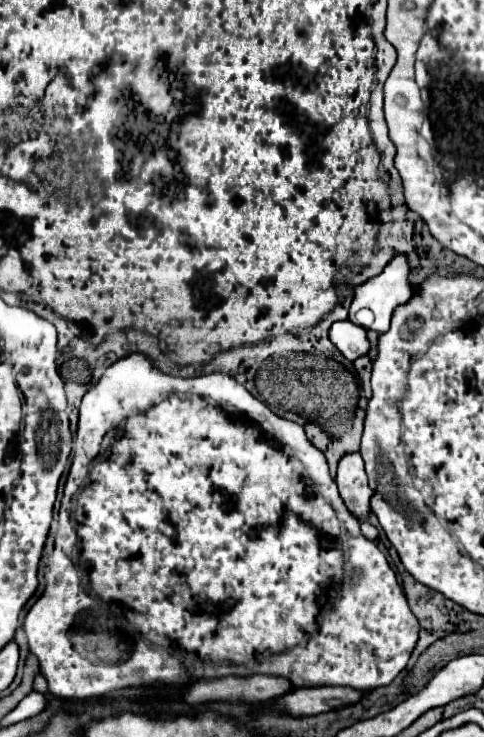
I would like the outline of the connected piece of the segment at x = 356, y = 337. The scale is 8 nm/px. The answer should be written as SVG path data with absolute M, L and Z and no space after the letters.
M336 321L336 323L332 323L328 335L330 335L330 341L334 343L334 347L336 347L348 361L358 359L360 355L364 355L364 353L370 349L364 327L358 327L356 323Z

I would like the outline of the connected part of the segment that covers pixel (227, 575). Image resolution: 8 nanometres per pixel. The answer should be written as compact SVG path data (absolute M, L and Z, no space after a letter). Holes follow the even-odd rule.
M142 353L126 355L114 361L110 367L106 367L100 381L94 383L82 397L74 445L76 447L72 467L69 469L59 510L59 526L54 549L45 564L46 587L24 619L24 631L28 635L30 651L40 661L40 673L44 675L48 683L48 693L52 697L90 699L128 687L142 687L152 683L172 685L184 681L186 677L220 679L226 675L276 675L284 677L294 687L328 685L328 687L352 687L358 691L370 691L392 683L392 679L406 667L412 649L418 641L420 623L416 615L410 611L406 595L400 589L396 575L390 569L384 553L376 547L374 541L362 537L360 521L346 509L338 493L336 481L330 477L326 457L306 439L304 429L298 423L272 413L268 405L256 399L232 375L214 371L210 375L182 379L162 373ZM122 421L126 421L126 425L120 429L122 437L116 437L116 441L112 441L106 451L100 451L104 435L108 431L114 431ZM98 629L104 629L106 635L104 639L108 643L106 647L112 647L112 653L118 655L98 655L98 637L92 637L94 633L98 633ZM78 631L82 633L82 637L78 637L78 643L82 645L80 653L76 649L74 639ZM184 661L190 661L192 667L184 665Z

